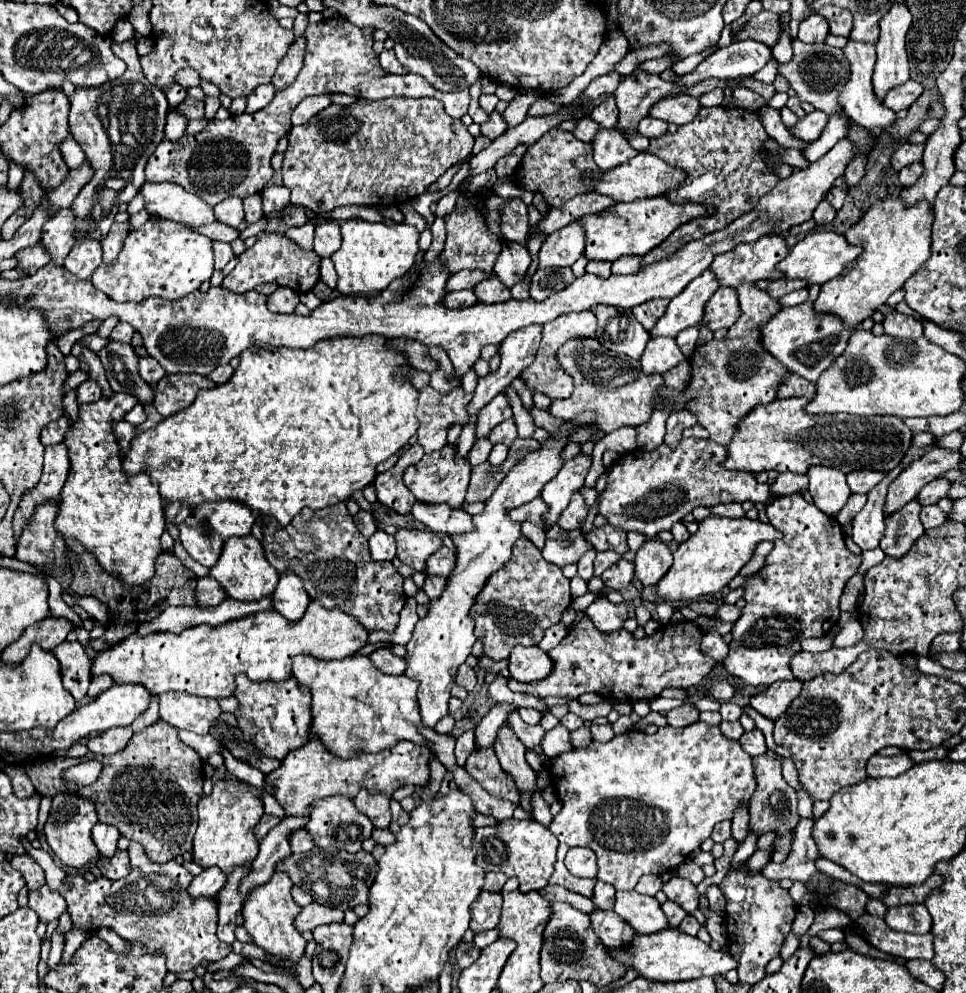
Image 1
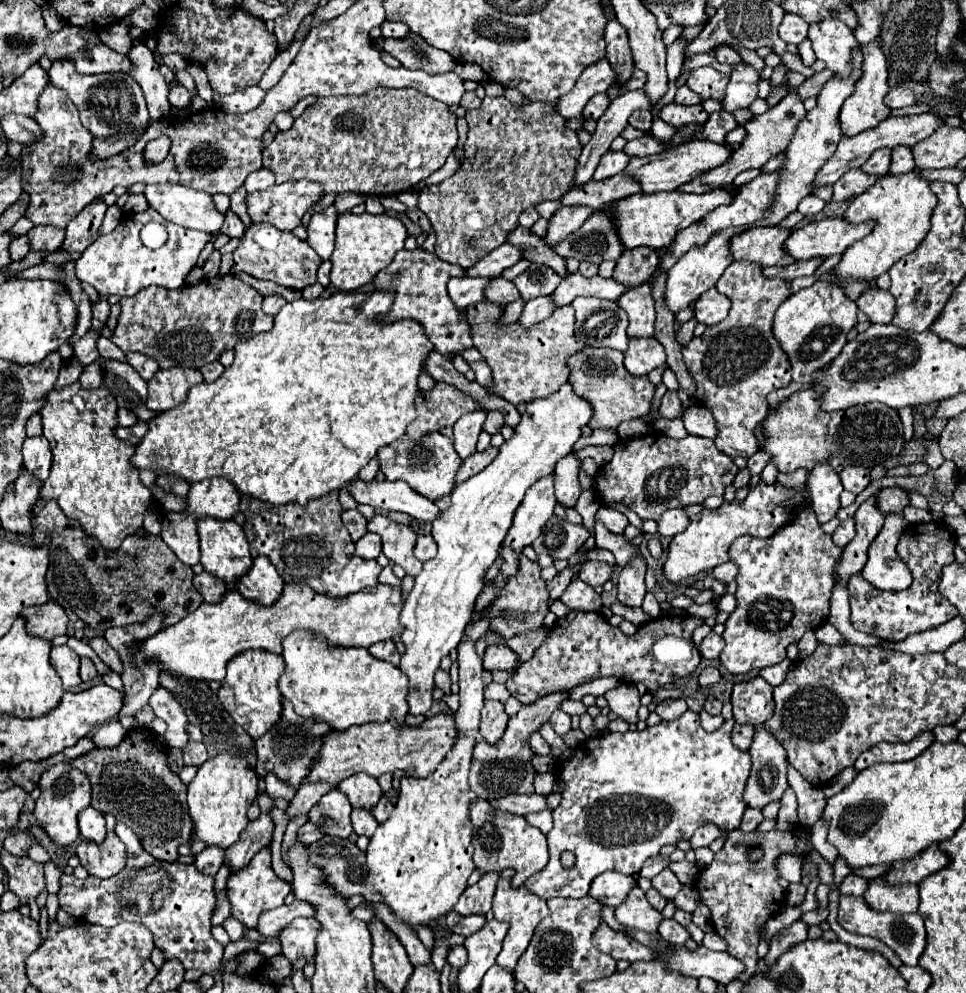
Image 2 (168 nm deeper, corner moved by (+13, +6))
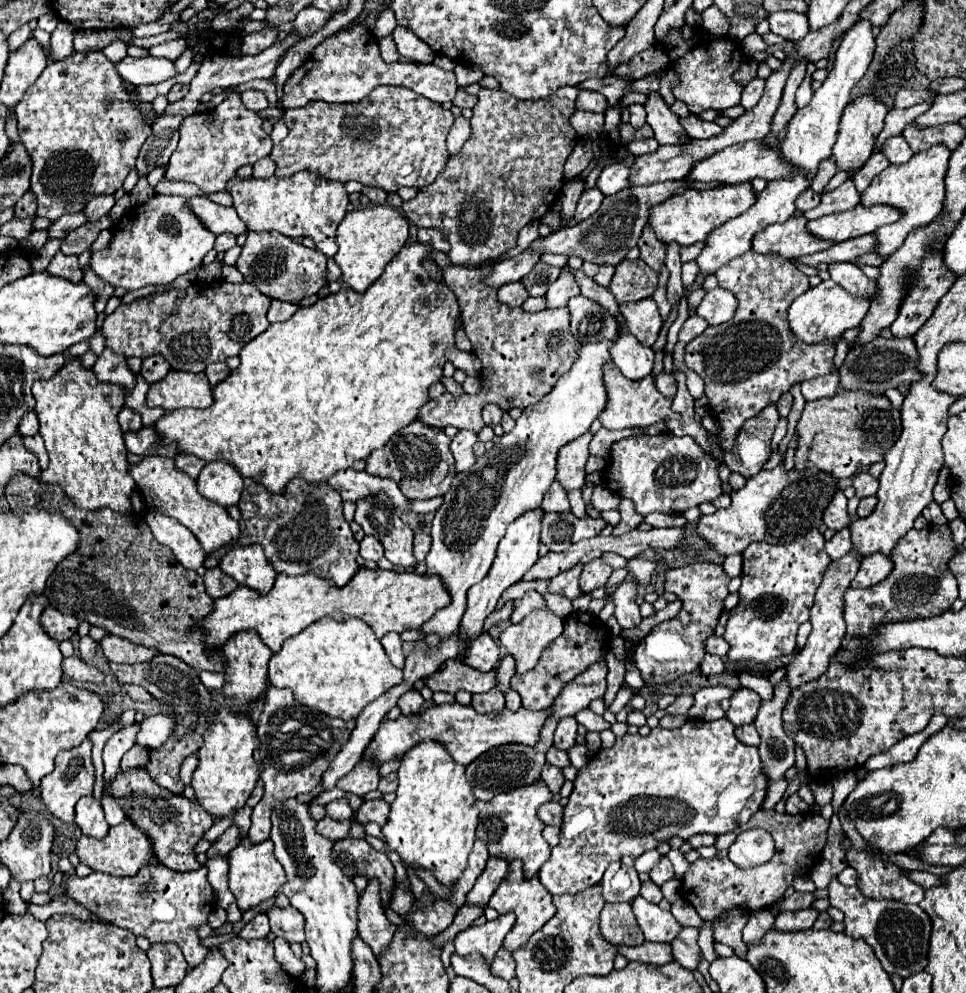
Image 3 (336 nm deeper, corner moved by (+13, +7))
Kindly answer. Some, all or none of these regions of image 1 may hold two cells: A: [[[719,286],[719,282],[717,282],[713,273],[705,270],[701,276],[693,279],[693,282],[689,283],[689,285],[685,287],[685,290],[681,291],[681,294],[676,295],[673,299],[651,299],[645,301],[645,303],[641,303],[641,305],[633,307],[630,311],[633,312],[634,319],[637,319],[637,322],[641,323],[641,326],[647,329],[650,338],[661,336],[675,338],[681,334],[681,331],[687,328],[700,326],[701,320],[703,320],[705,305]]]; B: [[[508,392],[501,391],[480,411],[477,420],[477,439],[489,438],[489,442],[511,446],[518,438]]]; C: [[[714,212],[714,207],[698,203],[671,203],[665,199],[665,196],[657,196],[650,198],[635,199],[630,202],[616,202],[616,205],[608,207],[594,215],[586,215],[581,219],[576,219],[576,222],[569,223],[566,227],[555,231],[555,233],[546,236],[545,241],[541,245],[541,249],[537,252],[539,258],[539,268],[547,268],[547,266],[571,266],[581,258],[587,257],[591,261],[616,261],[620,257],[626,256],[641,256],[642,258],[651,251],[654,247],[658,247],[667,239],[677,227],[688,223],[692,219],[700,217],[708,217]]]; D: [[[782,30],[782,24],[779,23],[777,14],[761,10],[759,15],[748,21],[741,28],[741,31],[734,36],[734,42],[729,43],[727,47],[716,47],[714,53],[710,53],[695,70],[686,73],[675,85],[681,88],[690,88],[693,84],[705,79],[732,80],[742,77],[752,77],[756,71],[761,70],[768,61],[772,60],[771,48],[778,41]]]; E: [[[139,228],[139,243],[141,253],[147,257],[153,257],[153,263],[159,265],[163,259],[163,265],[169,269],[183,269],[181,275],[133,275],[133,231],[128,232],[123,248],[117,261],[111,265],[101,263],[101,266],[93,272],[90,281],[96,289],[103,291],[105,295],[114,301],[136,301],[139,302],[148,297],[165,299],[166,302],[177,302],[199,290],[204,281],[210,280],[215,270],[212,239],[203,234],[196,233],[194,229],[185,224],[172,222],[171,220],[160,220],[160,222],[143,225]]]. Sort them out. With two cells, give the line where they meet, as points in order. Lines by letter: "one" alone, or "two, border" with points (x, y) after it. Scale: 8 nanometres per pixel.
A: two, border (670, 300), (664, 312), (649, 331)
B: two, border (512, 419), (499, 422), (488, 433), (488, 436)
C: two, border (576, 221), (584, 231), (585, 244), (581, 252), (582, 255)
D: two, border (734, 40), (749, 37), (760, 39), (770, 48)
E: one

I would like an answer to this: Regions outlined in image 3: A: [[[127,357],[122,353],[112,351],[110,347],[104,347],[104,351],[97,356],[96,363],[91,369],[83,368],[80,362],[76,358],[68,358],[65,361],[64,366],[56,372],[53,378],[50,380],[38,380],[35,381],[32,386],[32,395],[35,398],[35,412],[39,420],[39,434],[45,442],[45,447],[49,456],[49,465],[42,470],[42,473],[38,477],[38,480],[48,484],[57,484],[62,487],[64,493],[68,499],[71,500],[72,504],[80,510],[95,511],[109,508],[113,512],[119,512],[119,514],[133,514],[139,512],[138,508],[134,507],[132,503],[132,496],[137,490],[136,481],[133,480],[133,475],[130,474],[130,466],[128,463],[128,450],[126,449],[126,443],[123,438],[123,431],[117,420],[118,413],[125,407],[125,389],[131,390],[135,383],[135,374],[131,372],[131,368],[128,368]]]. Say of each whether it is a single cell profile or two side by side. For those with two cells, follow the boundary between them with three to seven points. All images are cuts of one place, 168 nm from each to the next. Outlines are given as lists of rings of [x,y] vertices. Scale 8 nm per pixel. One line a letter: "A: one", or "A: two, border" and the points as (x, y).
A: two, border (91, 368), (91, 371), (98, 380), (117, 383), (125, 388)

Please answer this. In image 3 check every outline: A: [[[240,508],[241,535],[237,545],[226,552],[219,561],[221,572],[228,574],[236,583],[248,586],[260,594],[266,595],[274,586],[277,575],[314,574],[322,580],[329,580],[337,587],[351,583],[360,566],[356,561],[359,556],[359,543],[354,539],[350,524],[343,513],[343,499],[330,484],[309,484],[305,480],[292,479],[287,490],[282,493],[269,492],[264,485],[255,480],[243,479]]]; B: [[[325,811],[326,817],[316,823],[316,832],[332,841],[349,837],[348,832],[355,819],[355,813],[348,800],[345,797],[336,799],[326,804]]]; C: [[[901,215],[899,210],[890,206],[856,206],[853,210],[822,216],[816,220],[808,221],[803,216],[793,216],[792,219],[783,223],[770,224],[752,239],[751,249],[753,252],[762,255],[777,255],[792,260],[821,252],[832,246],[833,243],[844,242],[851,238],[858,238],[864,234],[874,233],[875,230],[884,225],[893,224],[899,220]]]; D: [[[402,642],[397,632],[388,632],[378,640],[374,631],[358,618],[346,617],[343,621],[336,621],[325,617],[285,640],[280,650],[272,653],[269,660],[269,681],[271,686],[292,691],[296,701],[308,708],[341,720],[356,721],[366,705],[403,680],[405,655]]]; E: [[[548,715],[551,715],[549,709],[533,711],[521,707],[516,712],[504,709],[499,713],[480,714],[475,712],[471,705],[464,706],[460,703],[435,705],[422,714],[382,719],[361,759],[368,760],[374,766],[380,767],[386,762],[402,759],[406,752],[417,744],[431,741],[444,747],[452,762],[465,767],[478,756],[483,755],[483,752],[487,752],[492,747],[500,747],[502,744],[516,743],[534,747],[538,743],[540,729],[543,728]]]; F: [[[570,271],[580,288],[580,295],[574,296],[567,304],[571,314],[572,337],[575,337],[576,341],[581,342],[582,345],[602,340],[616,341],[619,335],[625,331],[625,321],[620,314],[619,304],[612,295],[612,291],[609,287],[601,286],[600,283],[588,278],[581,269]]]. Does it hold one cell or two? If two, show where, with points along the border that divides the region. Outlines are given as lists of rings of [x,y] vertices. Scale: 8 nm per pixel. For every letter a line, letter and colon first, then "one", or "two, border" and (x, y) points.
A: two, border (237, 545), (258, 543), (268, 563), (277, 574)
B: two, border (326, 816), (336, 821), (352, 821)
C: two, border (808, 221), (805, 227), (813, 235), (819, 239), (833, 242)
D: two, border (379, 640), (387, 657), (402, 670)
E: one
F: two, border (580, 295), (588, 297), (605, 307), (618, 320), (620, 333)

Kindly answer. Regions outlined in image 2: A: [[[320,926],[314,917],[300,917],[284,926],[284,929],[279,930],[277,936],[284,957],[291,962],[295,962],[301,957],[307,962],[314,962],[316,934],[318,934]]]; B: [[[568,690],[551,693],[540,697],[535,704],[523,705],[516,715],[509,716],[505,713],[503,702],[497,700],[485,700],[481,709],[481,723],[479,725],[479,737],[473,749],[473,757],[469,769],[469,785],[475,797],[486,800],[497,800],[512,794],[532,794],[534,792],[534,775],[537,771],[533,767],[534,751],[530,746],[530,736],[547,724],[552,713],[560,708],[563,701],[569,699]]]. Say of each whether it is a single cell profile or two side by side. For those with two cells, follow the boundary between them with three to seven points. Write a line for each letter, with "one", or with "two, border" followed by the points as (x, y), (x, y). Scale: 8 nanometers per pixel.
A: one
B: two, border (510, 716), (505, 731), (495, 742), (489, 742), (483, 737), (479, 737)

